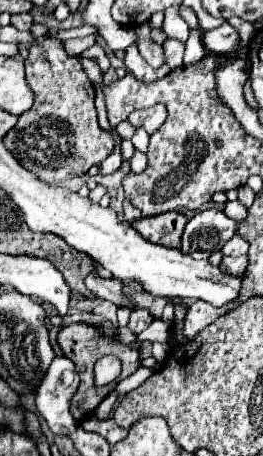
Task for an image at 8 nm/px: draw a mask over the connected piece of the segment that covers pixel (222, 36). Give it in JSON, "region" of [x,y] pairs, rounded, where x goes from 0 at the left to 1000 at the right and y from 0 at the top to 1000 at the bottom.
{"region":[[[856,46],[840,59],[825,64],[802,64],[787,72],[772,72],[764,81],[764,94],[779,99],[779,107],[795,107],[802,116],[878,116],[901,107],[909,125],[932,129],[932,107],[909,103],[909,90],[901,90],[901,68]]]}

